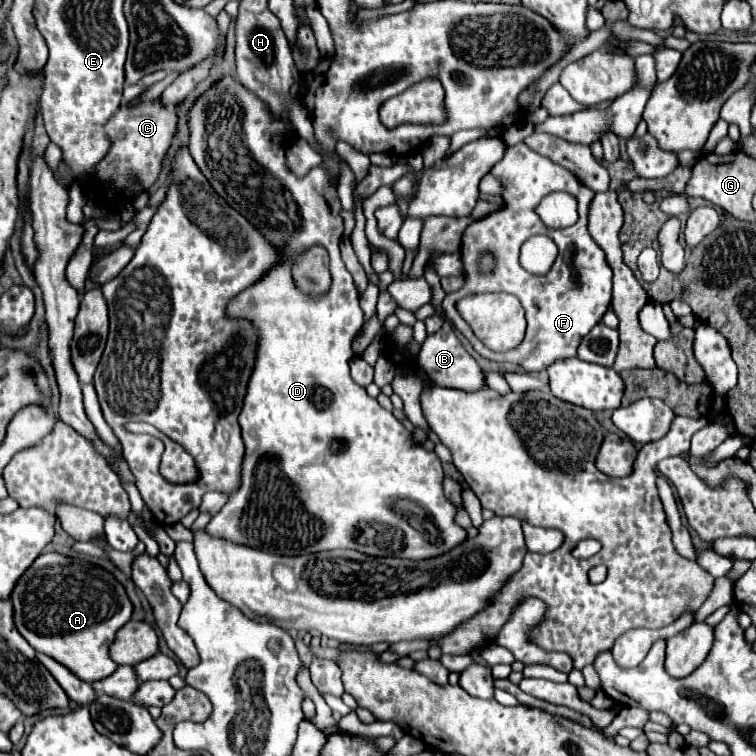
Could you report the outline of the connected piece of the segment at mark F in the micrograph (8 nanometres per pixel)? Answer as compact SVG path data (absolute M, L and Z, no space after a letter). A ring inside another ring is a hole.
M523 142L509 146L505 158L493 166L491 174L503 186L505 206L497 212L483 216L477 222L471 222L465 228L463 238L461 238L465 284L461 290L449 292L445 296L443 310L445 310L445 314L451 314L451 322L455 324L455 328L471 342L471 346L483 358L489 358L495 362L513 362L513 364L521 366L525 372L541 372L557 360L573 358L577 354L577 346L583 340L583 336L595 324L599 324L603 314L609 310L611 268L605 260L603 250L595 244L595 240L587 232L587 208L589 208L595 192L591 188L587 188L571 170L533 152ZM557 190L563 190L567 194L575 196L577 204L579 204L579 220L573 226L569 226L569 230L547 228L535 212L541 198L545 198L547 194L557 192ZM535 234L547 234L549 238L555 240L555 244L559 248L559 256L557 256L553 268L543 276L529 274L519 264L521 244ZM483 250L491 250L497 256L497 268L489 276L481 276L477 272L477 258ZM481 292L509 292L509 294L517 296L521 306L525 308L527 334L525 334L525 340L515 350L491 352L489 348L485 348L455 308L455 302L459 298L469 296L469 294L481 294Z

